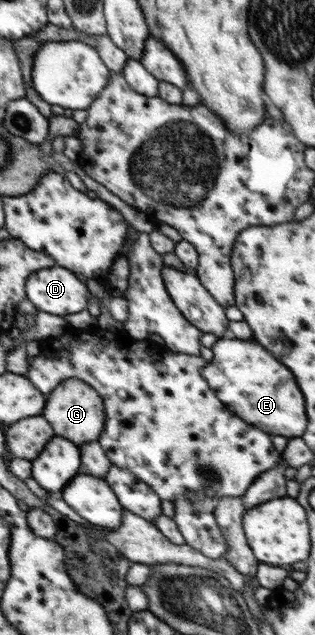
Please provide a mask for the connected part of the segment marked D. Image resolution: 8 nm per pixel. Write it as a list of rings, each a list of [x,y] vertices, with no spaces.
[[[57,265],[39,269],[26,281],[26,299],[38,311],[63,317],[87,309],[90,291],[76,274]]]

